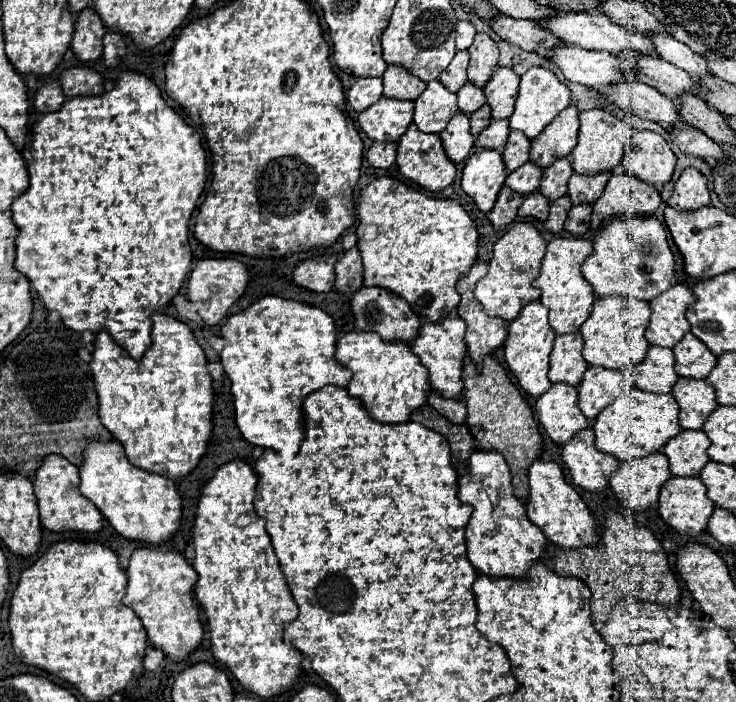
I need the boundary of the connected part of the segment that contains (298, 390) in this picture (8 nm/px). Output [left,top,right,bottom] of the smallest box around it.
[220,296,350,454]

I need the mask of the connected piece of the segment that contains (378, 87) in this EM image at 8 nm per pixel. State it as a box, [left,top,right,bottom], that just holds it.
[348,78,382,114]

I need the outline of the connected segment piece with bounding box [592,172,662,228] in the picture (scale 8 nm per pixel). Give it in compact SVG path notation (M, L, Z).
M630 172L616 174L608 180L604 194L594 202L592 228L598 228L602 220L610 216L644 216L654 214L662 204L662 196L654 184L642 182Z

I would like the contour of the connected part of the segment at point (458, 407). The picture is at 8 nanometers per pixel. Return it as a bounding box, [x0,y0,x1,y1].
[428,390,466,424]

